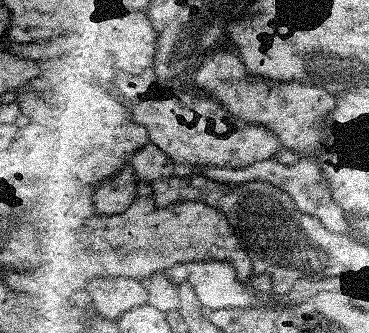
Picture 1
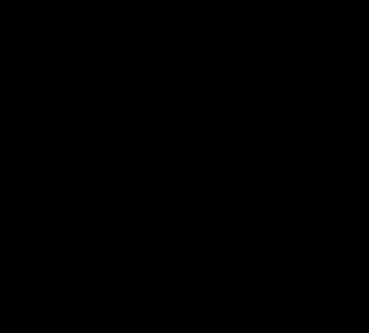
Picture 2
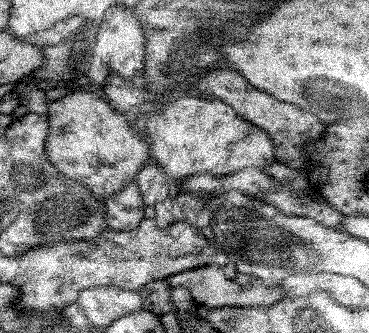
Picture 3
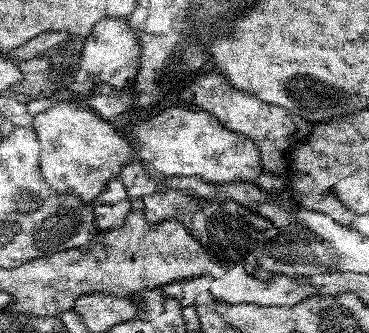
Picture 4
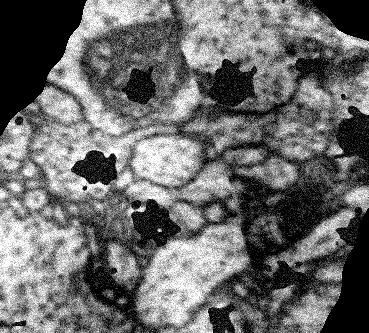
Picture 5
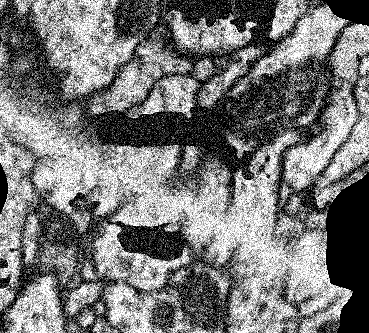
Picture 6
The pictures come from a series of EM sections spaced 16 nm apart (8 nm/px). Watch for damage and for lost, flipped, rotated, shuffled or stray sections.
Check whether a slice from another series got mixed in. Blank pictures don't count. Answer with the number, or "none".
5

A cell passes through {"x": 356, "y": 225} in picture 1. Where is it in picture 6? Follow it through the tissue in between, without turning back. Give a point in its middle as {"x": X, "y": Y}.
{"x": 291, "y": 5}

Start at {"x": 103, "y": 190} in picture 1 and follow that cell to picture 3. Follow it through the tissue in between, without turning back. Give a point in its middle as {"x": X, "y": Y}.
{"x": 126, "y": 211}

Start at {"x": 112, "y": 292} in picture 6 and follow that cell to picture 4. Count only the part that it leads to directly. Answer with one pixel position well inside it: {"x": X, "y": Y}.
{"x": 11, "y": 222}

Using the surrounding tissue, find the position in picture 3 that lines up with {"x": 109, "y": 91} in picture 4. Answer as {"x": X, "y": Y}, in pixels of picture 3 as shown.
{"x": 119, "y": 81}

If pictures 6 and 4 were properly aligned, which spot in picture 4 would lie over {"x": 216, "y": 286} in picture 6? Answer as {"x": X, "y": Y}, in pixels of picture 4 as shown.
{"x": 77, "y": 234}

